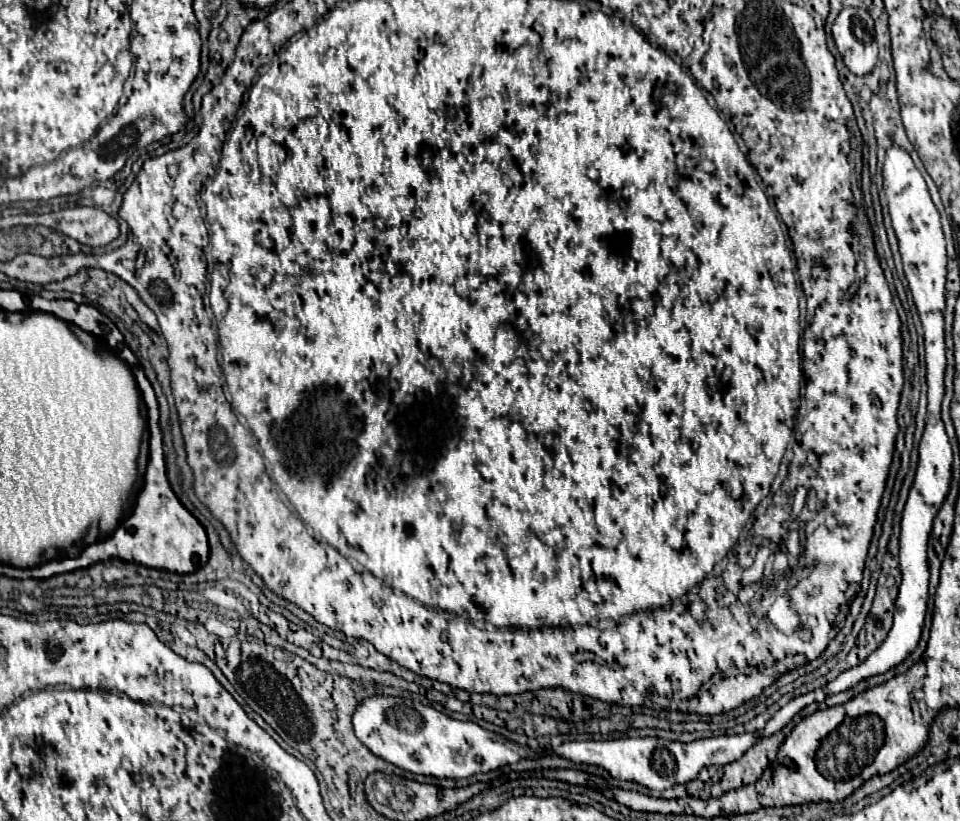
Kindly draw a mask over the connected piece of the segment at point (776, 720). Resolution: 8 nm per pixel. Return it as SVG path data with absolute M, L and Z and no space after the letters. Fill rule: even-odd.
M811 691L811 693L805 693L805 695L801 695L801 697L791 699L787 705L783 705L783 707L767 721L767 725L765 725L765 729L761 731L761 735L763 735L763 737L769 737L769 735L781 731L803 707L807 707L809 703L815 703L815 701L821 701L819 691Z

